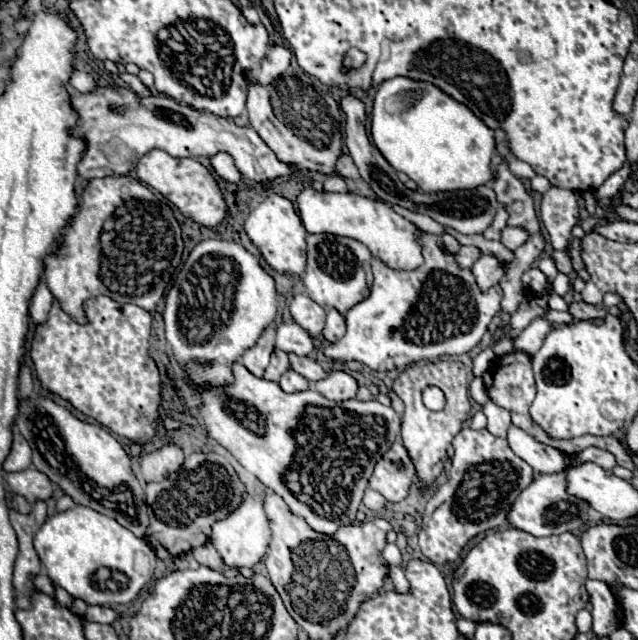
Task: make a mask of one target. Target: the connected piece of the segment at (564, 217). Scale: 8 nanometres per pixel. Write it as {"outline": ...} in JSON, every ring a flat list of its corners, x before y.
{"outline":[[550,188,542,196,540,204,540,220,544,228,550,234,550,242,556,250,562,250,568,246,568,236,572,228,580,220,578,210,578,192,574,190,560,190]]}

